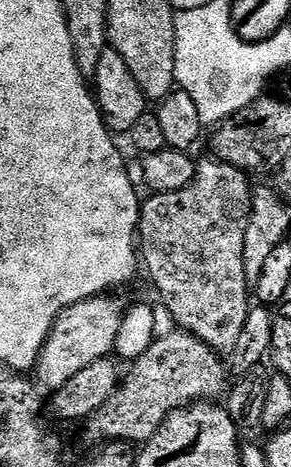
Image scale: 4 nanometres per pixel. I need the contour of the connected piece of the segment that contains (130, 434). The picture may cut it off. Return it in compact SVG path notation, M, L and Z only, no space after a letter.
M176 331L164 337L156 337L155 342L149 347L149 351L145 351L145 355L130 362L117 391L105 403L105 407L101 407L101 411L97 411L87 418L82 426L84 439L89 444L95 445L91 447L99 447L113 441L142 443L149 440L153 435L157 435L157 427L161 427L161 423L165 423L165 419L174 409L193 405L196 401L218 398L215 396L219 392L221 392L220 394L224 392L223 365L225 369L224 358L213 352L205 343L201 343L201 339L197 339L192 333Z

